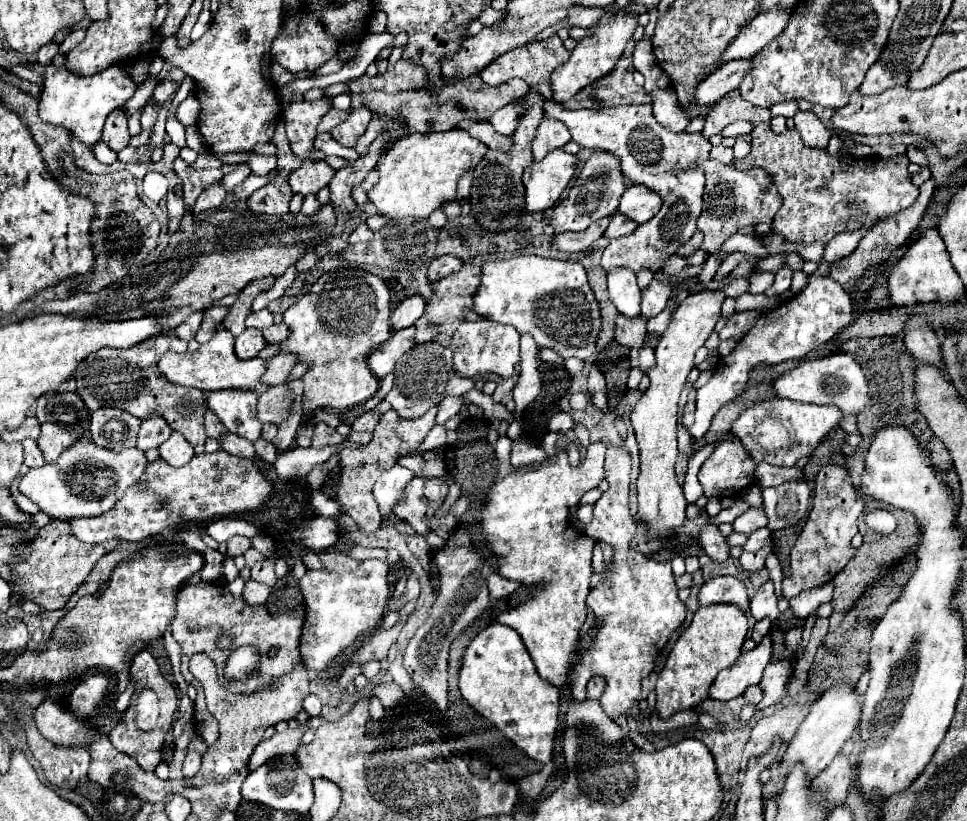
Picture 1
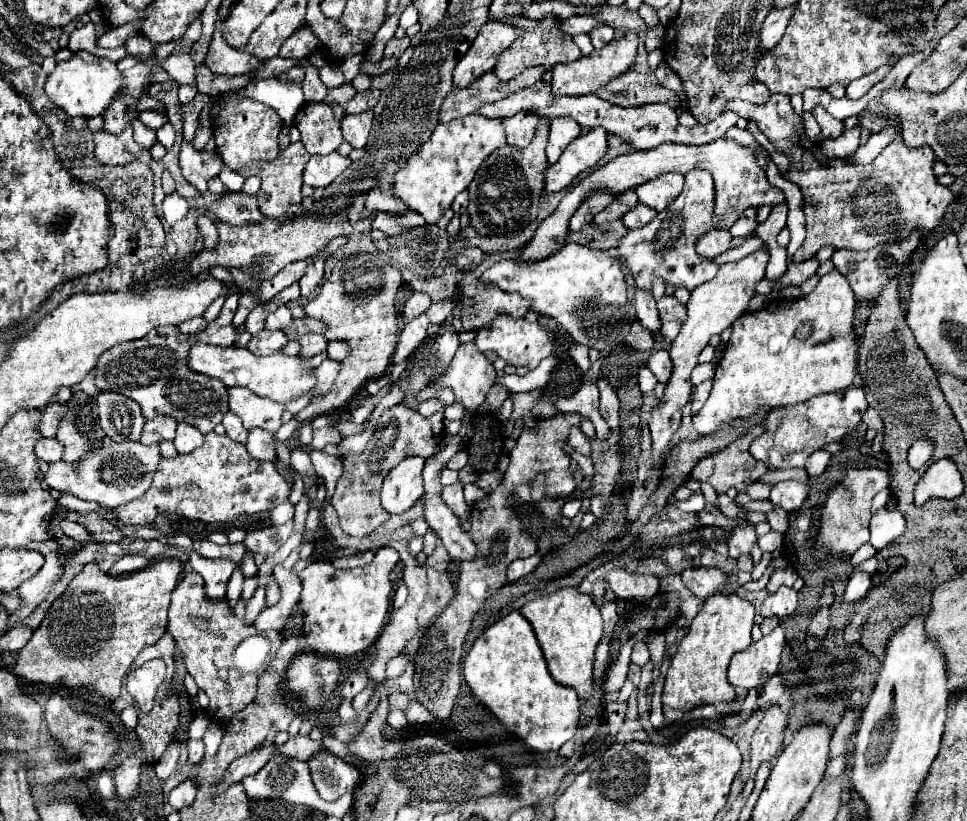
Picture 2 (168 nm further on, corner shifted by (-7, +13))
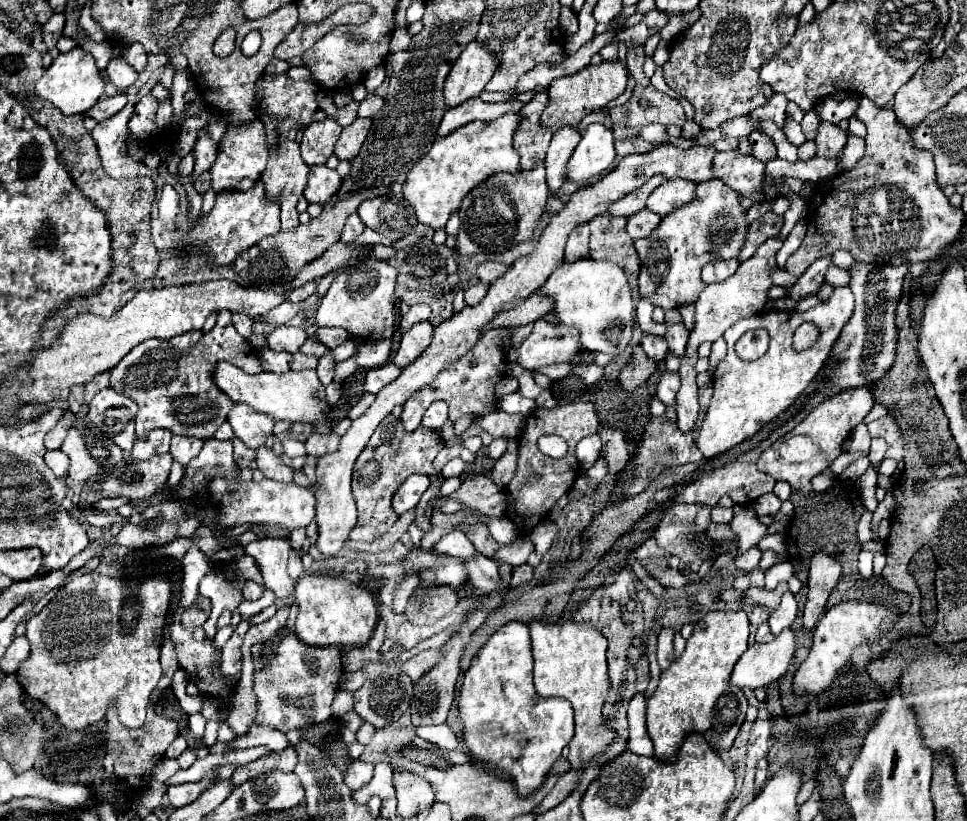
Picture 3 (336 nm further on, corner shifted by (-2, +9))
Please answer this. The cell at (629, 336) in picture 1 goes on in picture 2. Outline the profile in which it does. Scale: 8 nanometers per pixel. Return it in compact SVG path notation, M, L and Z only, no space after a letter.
M633 320L627 332L627 344L635 350L651 350L653 348L653 334L641 326L639 320Z

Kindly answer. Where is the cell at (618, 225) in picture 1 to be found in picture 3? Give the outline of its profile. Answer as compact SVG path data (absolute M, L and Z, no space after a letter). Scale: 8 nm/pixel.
M644 208L644 210L640 210L638 214L634 214L634 216L628 218L626 230L628 230L628 234L630 234L634 240L638 240L638 238L646 238L660 222L662 222L662 218L660 218L658 214L654 214L654 212L650 212L648 208Z

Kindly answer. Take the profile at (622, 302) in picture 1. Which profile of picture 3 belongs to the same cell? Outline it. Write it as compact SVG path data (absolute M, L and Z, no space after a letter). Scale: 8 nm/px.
M644 334L642 336L642 348L646 352L648 358L652 358L654 362L662 362L668 356L668 346L664 338L658 338L654 334Z

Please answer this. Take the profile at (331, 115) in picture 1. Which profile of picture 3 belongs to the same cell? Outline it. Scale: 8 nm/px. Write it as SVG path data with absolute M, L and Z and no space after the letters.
M368 94L362 102L360 102L360 110L358 110L358 116L362 116L362 118L372 118L372 116L376 116L380 110L382 110L382 106L384 106L384 100L380 98L380 96L376 96L376 94Z

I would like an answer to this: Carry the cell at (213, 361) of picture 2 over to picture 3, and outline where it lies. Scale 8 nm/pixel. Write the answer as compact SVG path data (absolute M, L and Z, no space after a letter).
M220 362L216 366L214 380L216 380L218 388L232 398L232 402L248 404L256 412L272 416L276 422L290 422L290 424L304 422L304 424L310 424L312 430L318 434L330 434L332 432L332 426L328 422L328 416L326 416L330 406L326 402L326 392L324 392L324 386L320 384L320 380L316 376L316 370L300 370L300 372L290 370L286 374L262 372L262 374L252 376L234 364Z

